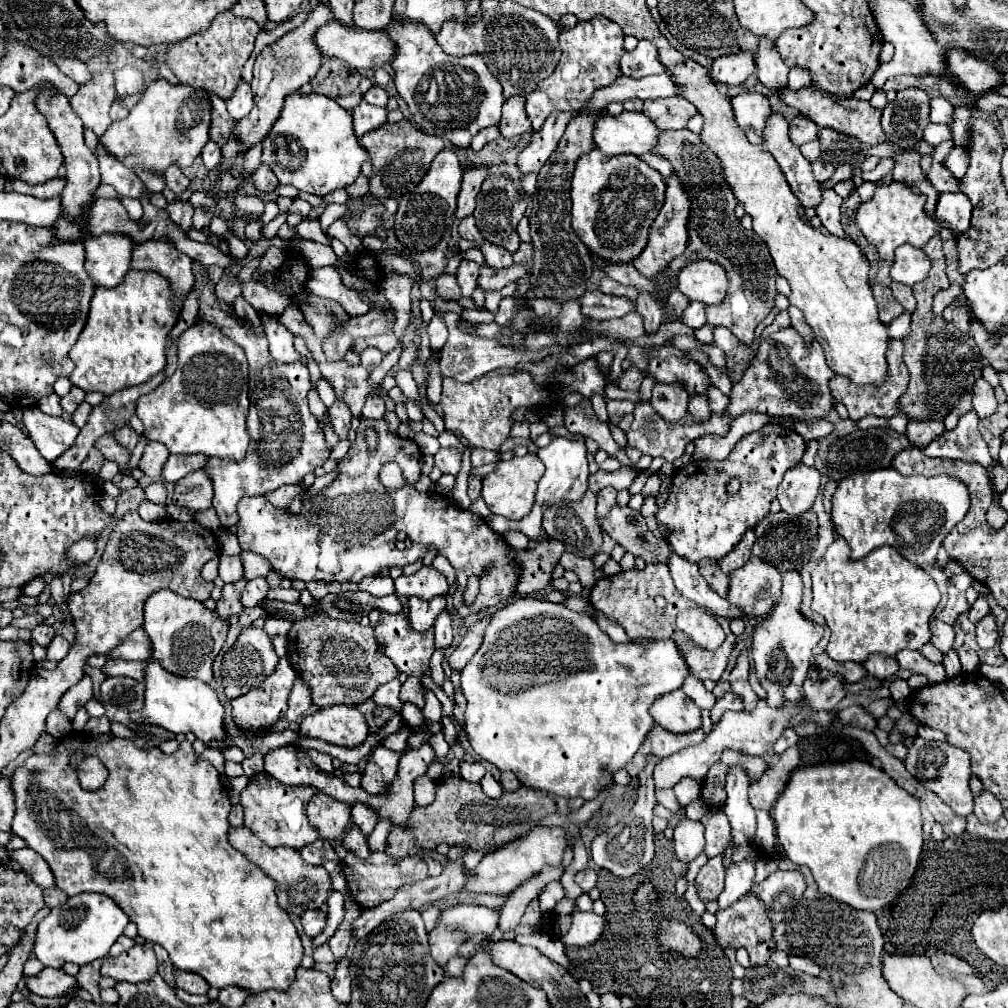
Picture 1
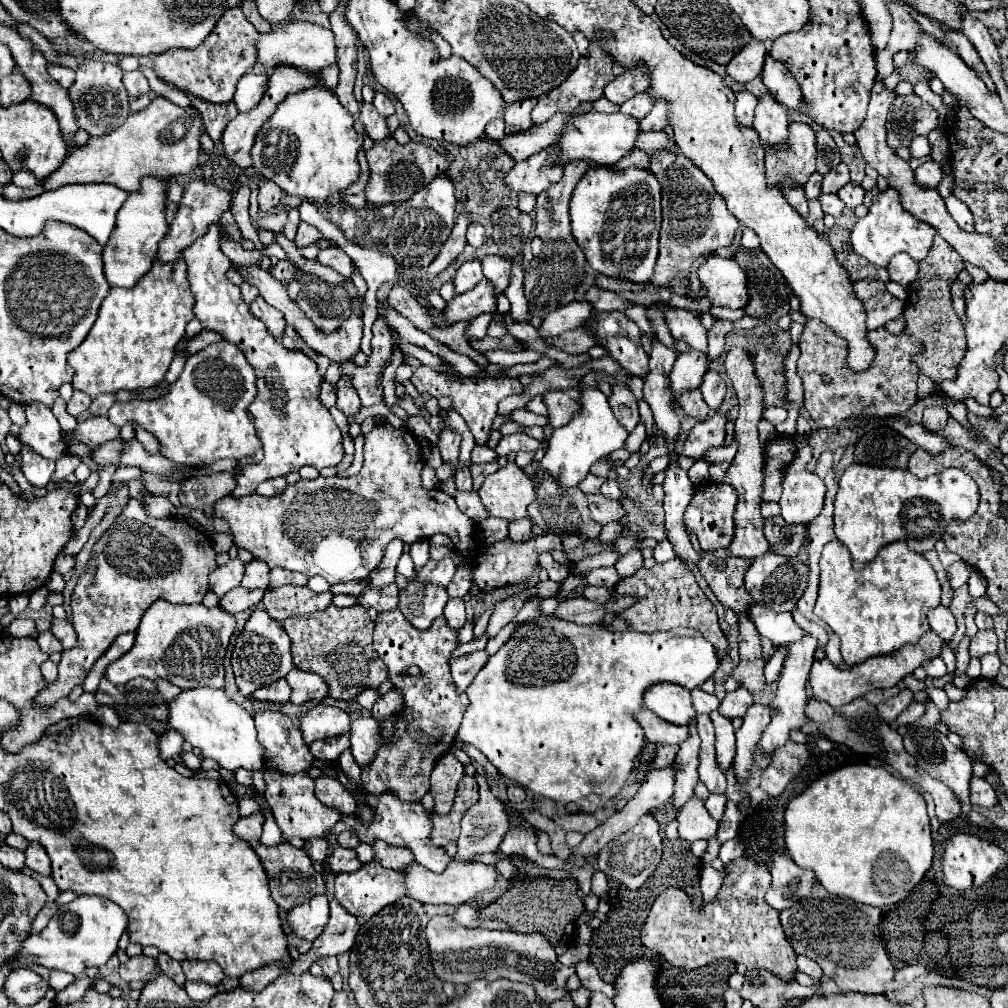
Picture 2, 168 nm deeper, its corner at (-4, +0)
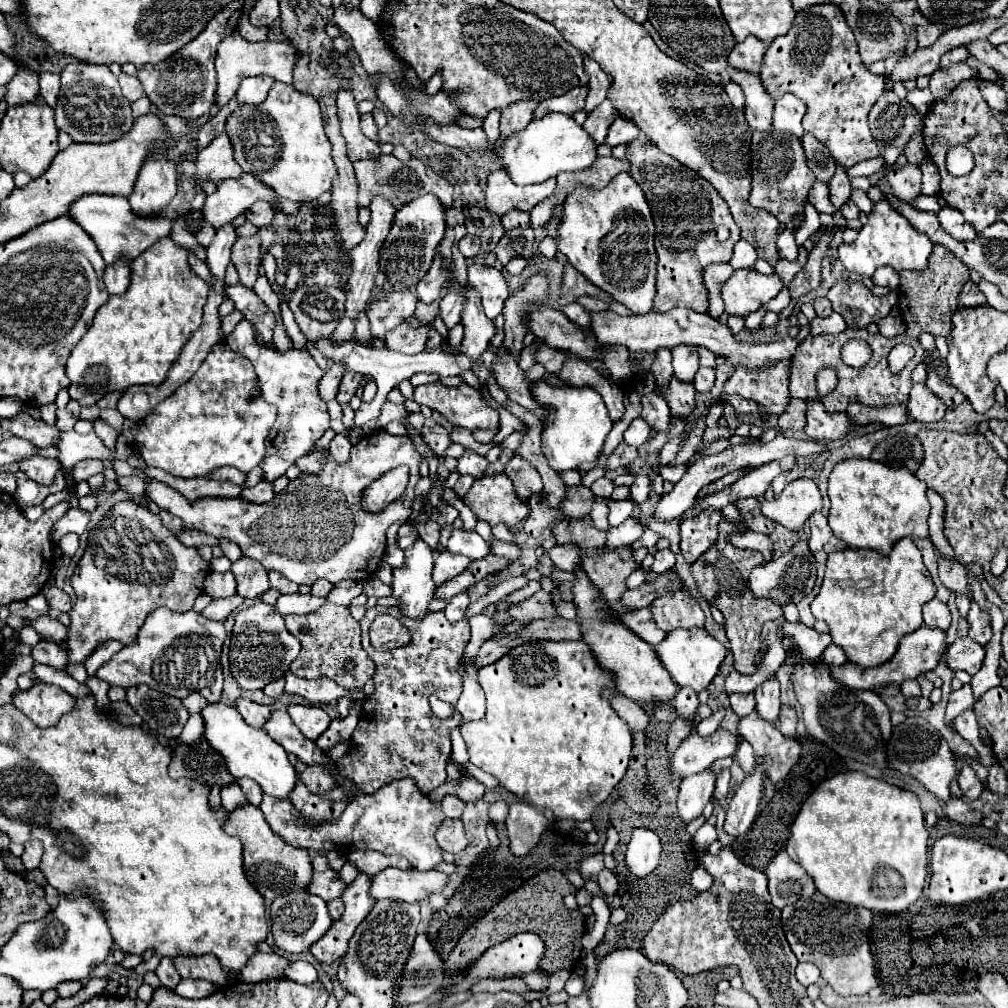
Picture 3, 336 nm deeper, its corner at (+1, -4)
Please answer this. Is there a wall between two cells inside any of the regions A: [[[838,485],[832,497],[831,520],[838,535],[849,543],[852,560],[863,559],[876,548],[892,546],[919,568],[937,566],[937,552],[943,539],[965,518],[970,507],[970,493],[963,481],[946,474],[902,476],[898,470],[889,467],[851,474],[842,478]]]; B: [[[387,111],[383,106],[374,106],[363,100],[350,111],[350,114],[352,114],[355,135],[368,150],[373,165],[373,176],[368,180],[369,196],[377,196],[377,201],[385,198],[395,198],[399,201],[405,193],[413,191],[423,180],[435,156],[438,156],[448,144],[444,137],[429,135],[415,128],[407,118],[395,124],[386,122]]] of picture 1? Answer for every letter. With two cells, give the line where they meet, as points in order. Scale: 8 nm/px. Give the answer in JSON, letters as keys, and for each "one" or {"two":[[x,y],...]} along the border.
{"A":"one","B":{"two":[[385,120],[372,130],[359,138]]}}

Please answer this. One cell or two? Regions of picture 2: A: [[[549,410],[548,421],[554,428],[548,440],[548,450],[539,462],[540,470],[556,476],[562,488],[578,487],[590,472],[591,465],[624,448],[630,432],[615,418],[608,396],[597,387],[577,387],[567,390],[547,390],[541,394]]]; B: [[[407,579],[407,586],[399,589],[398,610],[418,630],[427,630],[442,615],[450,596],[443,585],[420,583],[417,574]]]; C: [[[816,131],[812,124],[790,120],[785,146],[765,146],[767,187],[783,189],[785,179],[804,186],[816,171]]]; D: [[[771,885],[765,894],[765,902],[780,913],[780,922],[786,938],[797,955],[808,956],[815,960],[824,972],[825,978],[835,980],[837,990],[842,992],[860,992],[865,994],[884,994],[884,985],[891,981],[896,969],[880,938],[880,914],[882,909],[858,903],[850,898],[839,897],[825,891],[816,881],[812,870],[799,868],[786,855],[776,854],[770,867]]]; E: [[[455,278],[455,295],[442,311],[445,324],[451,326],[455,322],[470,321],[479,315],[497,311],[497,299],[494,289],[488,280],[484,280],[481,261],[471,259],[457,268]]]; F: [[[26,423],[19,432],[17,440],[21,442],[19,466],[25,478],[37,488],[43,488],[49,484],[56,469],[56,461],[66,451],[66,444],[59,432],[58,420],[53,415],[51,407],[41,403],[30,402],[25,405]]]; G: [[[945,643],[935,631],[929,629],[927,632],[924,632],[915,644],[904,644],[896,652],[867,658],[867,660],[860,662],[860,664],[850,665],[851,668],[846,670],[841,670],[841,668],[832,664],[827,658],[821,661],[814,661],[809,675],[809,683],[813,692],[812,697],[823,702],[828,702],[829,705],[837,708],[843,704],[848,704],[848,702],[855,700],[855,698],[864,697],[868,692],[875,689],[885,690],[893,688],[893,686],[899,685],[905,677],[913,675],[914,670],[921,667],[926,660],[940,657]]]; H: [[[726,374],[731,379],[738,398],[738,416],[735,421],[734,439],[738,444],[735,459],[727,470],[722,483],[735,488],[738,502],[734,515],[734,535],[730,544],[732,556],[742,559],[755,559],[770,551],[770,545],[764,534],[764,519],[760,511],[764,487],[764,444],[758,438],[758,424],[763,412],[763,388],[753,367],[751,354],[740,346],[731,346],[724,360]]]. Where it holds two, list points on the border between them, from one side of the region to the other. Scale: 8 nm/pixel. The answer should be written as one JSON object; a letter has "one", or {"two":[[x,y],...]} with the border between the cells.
{"A":{"two":[[582,388],[578,397],[579,409],[566,423],[554,428]]},"B":"one","C":"one","D":{"two":[[815,880],[806,897],[779,912]]},"E":{"two":[[483,280],[470,289],[455,294]]},"F":{"two":[[21,446],[27,445],[44,458],[55,461]]},"G":"one","H":"one"}

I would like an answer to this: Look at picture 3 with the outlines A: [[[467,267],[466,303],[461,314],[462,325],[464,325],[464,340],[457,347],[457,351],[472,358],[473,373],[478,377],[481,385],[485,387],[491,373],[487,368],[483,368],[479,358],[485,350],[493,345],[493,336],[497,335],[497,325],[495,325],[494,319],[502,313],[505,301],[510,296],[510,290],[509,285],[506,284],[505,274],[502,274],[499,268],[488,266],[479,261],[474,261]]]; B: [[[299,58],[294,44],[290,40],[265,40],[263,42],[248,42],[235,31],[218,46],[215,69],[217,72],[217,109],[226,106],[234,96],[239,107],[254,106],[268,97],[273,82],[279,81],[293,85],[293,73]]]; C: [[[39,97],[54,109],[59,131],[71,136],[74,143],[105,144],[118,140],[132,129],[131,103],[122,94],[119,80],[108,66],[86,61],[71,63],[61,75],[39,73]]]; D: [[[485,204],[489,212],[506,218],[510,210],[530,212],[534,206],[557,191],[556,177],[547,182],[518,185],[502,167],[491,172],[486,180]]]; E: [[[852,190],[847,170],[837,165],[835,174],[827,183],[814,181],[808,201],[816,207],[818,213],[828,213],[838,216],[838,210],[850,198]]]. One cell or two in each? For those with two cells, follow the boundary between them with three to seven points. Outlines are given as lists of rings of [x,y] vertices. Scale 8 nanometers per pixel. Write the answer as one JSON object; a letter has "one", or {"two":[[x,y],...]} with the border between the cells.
{"A":{"two":[[467,283],[478,292],[483,312],[493,320]]},"B":{"two":[[275,80],[267,75],[245,77],[239,83],[235,95]]},"C":{"two":[[61,75],[60,87],[54,108]]},"D":"one","E":{"two":[[827,183],[829,200],[837,210]]}}

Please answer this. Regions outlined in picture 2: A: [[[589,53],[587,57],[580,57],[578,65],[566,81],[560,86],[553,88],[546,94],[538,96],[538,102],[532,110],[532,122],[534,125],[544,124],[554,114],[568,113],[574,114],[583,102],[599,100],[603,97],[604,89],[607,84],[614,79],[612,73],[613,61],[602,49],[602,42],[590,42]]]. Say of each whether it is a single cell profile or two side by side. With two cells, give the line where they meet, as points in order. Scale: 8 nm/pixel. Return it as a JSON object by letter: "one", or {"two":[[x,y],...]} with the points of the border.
{"A":"one"}

